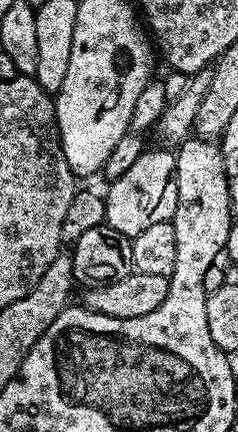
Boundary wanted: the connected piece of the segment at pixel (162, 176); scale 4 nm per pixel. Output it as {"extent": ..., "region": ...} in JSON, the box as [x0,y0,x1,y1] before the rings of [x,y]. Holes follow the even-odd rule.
{"extent":[104,148,178,237],"region":[[[149,148],[117,181],[107,187],[104,197],[104,220],[114,231],[136,237],[153,223],[171,221],[178,203],[176,154],[171,148]],[[169,149],[169,150],[168,150]]]}

